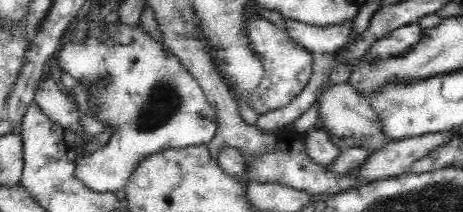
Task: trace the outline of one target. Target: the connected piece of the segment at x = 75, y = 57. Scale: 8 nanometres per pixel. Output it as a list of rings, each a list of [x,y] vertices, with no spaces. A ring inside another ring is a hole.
[[[108,23],[106,30],[99,24],[87,24],[85,27],[88,29],[88,38],[84,44],[78,45],[70,38],[60,47],[60,68],[76,78],[77,82],[88,83],[110,78],[106,89],[96,89],[91,94],[91,110],[95,112],[93,118],[111,131],[112,135],[101,149],[90,155],[81,155],[76,160],[74,177],[80,184],[86,185],[94,193],[115,193],[124,188],[125,182],[130,180],[133,167],[146,155],[170,148],[208,144],[219,133],[216,111],[208,104],[198,81],[174,54],[153,40],[141,24],[128,26]]]

